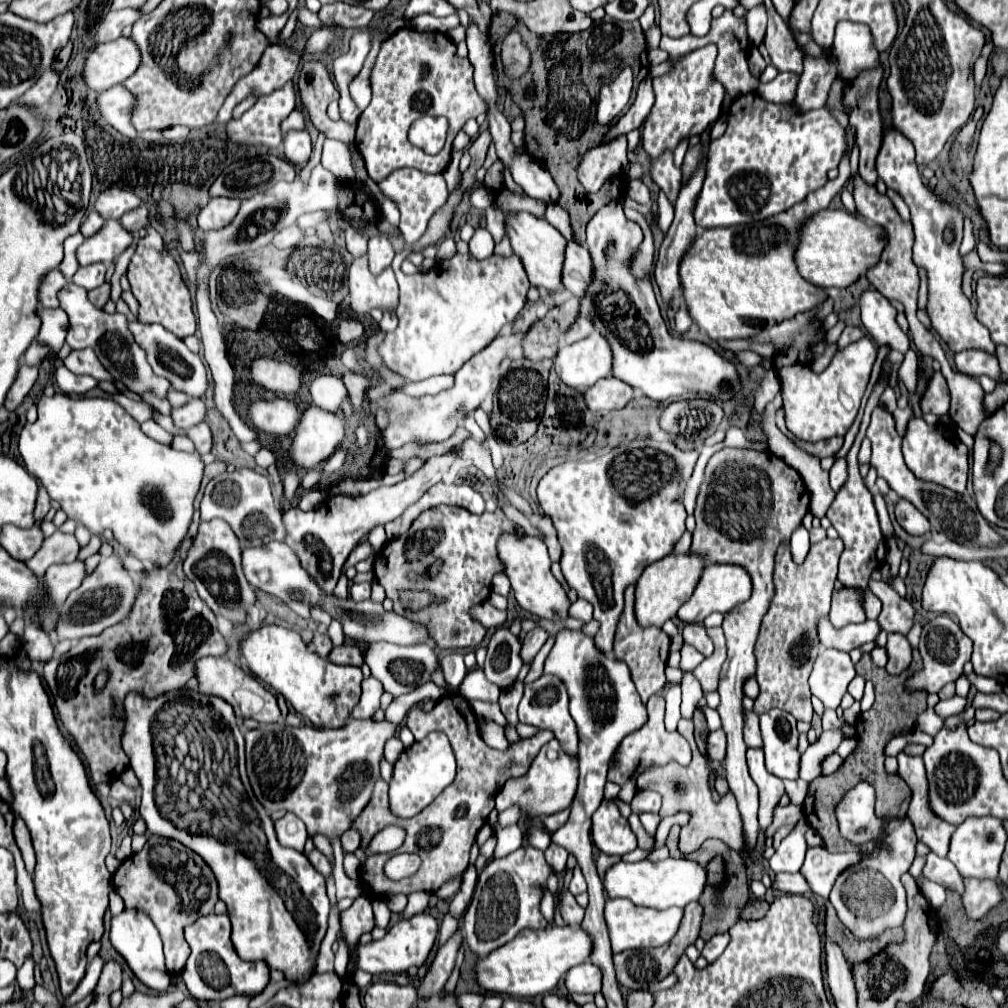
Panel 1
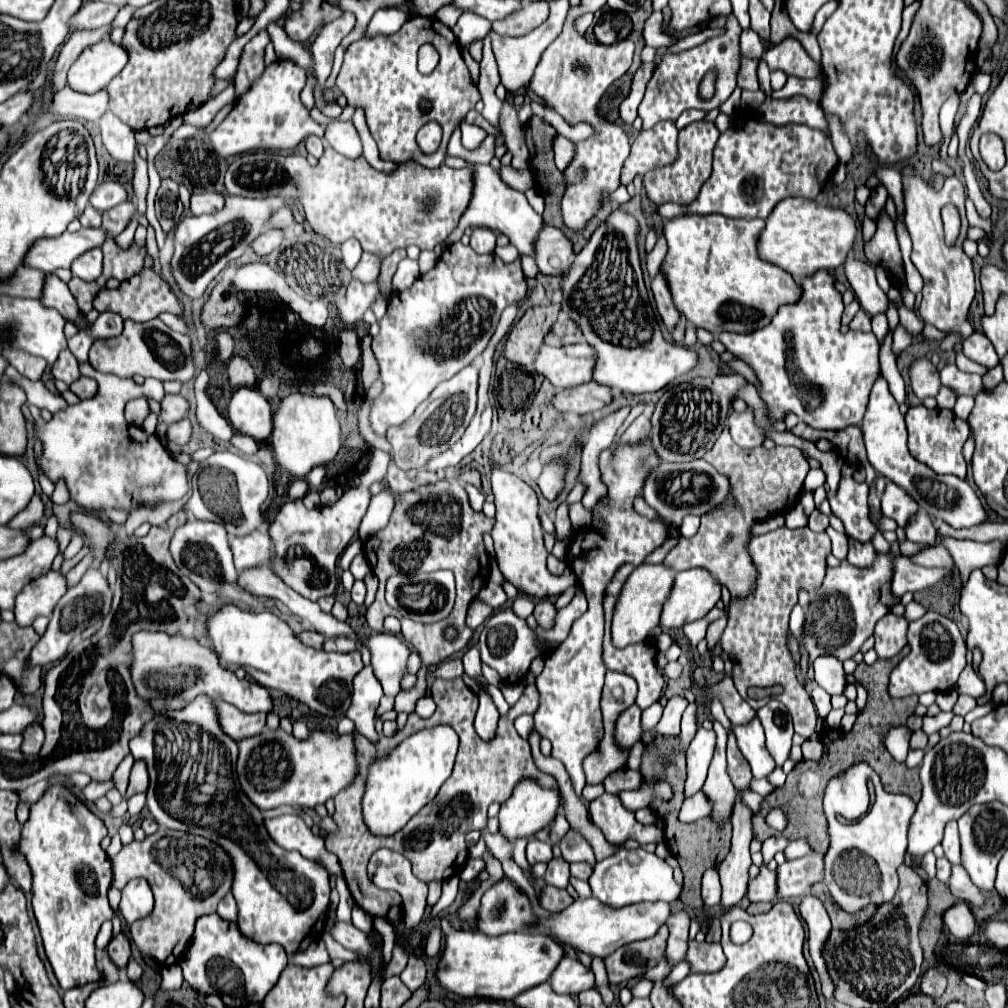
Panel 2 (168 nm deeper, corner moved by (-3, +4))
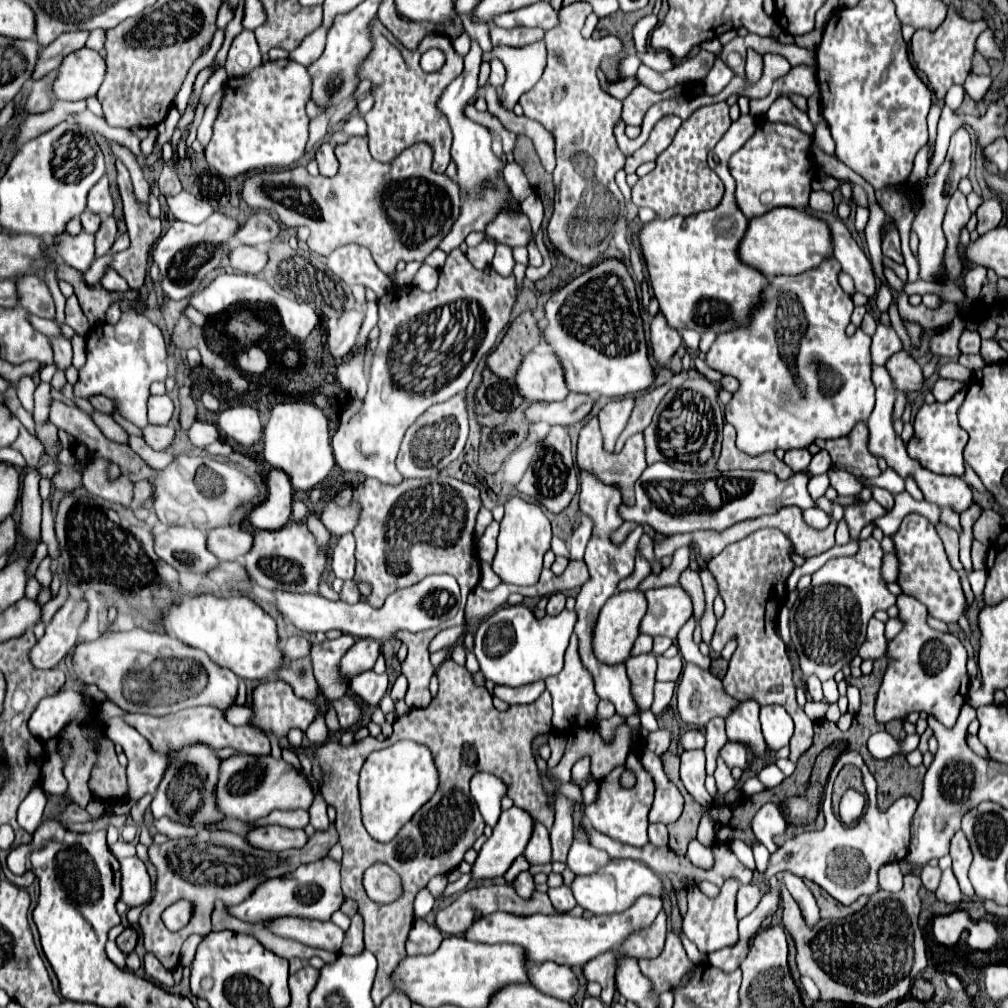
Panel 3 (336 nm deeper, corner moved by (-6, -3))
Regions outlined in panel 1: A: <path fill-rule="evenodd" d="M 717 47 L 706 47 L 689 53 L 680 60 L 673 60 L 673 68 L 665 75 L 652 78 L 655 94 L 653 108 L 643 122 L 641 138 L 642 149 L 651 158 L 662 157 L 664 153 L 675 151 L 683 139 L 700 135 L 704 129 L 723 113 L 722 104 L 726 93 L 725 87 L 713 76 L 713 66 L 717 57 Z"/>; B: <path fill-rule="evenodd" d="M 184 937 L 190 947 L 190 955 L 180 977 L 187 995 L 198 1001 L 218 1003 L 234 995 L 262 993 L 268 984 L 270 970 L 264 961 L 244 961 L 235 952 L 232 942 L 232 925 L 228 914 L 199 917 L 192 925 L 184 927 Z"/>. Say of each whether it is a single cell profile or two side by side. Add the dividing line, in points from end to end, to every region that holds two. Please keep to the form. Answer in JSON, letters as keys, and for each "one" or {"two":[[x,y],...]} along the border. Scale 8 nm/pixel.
{"A":"one","B":"one"}

